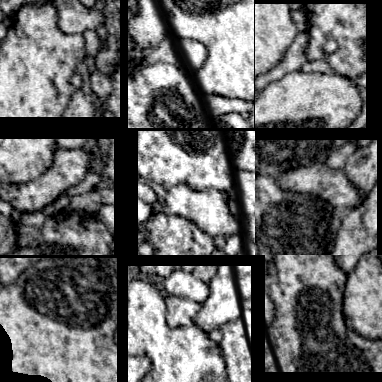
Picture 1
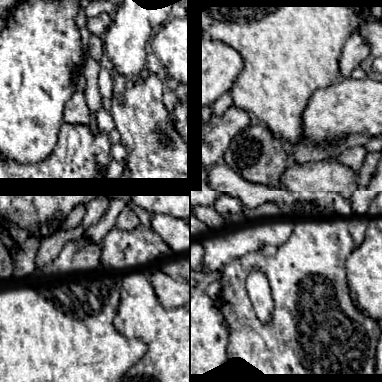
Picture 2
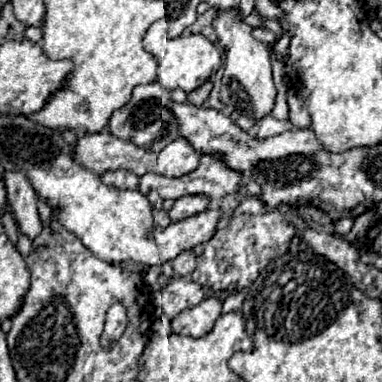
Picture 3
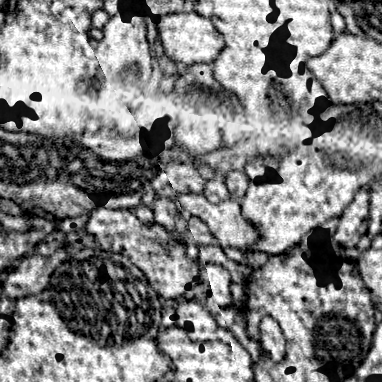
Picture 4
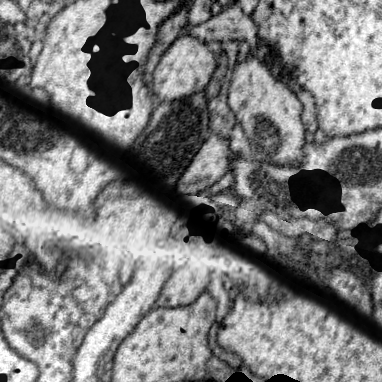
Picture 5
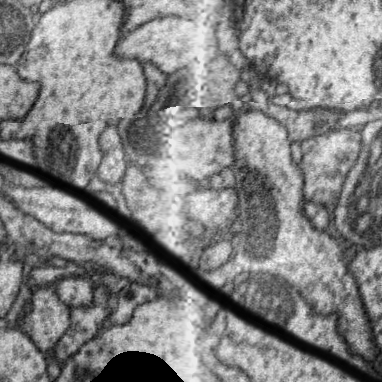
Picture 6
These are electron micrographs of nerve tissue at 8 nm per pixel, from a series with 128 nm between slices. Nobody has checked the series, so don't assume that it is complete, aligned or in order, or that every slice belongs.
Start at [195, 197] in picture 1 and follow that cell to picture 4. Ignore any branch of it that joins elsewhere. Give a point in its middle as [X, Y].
[224, 220]

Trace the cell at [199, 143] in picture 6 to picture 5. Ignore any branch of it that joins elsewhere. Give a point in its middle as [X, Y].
[209, 166]

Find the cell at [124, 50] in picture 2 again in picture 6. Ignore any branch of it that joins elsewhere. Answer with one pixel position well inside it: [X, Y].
[273, 238]

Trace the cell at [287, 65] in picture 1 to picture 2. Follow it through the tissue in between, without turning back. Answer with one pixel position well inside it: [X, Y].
[354, 52]

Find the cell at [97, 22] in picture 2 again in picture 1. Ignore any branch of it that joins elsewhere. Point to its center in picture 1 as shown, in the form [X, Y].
[74, 19]

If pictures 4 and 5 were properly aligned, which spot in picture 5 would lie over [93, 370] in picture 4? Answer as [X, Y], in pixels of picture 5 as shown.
[296, 330]

